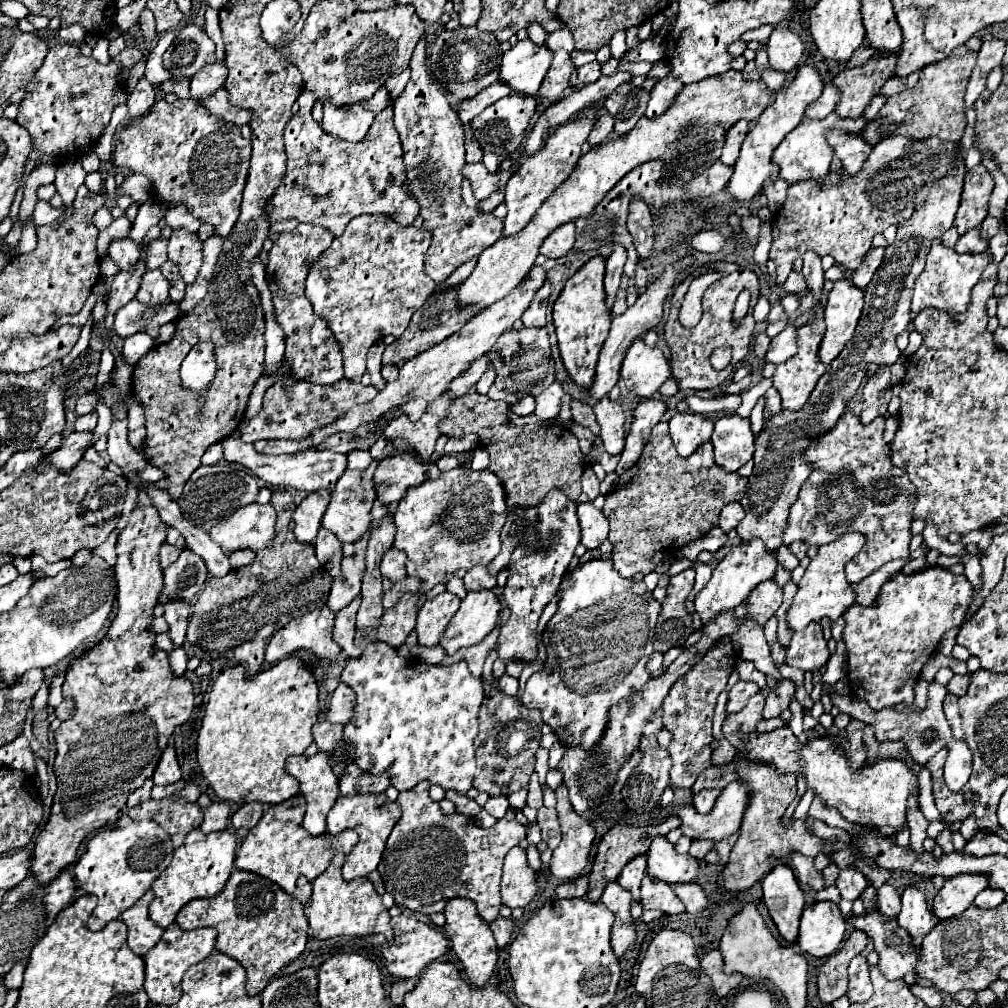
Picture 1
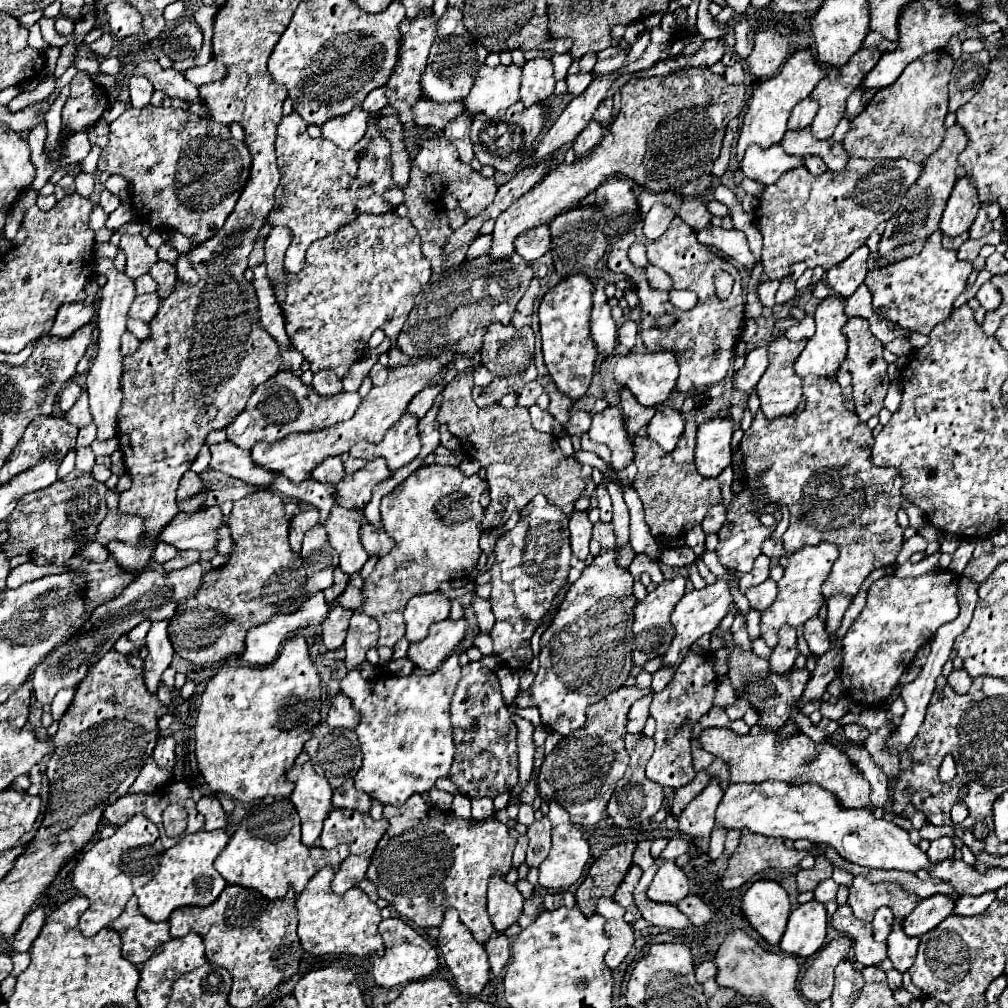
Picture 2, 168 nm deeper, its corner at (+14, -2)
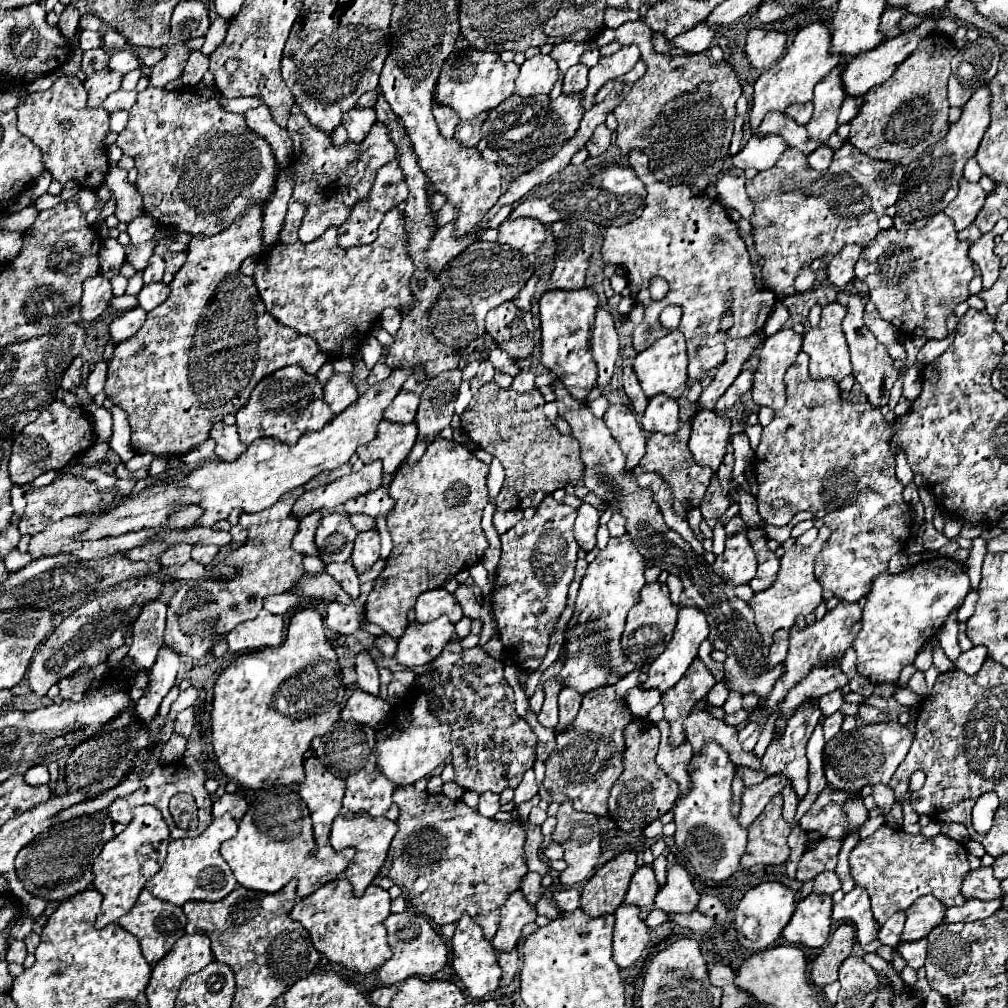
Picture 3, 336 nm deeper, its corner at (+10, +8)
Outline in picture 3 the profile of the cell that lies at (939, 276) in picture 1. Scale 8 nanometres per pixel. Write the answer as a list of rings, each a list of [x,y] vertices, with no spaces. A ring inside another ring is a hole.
[[[939,212],[921,230],[881,230],[863,248],[855,266],[855,278],[869,286],[877,312],[901,334],[941,340],[947,336],[947,316],[959,302],[969,298],[967,284],[975,276],[973,260],[967,256],[969,246],[971,242],[957,240],[953,220]]]

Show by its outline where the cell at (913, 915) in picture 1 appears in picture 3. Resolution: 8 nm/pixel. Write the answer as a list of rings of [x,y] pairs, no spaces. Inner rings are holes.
[[[915,940],[915,942],[899,942],[897,946],[899,954],[903,956],[903,960],[907,962],[907,966],[911,968],[921,968],[927,956],[927,940]]]

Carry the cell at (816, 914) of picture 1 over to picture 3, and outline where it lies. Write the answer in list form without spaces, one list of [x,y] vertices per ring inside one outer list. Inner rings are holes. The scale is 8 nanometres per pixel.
[[[809,894],[797,904],[795,914],[783,930],[783,938],[789,944],[803,944],[807,948],[823,946],[831,930],[831,906],[831,896]]]

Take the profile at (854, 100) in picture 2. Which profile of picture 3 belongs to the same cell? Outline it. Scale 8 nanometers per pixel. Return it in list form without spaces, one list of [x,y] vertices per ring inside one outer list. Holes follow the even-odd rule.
[[[847,96],[847,98],[845,98],[845,102],[843,102],[843,106],[841,106],[839,124],[849,122],[851,118],[855,118],[861,106],[863,106],[863,96]]]

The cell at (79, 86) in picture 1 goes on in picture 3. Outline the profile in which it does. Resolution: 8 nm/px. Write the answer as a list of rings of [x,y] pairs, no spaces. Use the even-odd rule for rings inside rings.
[[[103,48],[97,50],[87,50],[83,52],[83,72],[87,74],[85,86],[89,92],[87,98],[87,108],[99,108],[103,100],[119,90],[121,86],[121,72],[113,72],[107,68],[109,54]]]

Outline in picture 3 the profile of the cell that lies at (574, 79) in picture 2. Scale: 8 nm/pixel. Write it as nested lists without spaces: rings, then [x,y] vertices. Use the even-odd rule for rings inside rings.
[[[575,64],[565,72],[563,78],[563,94],[579,94],[587,86],[587,72],[585,64]]]

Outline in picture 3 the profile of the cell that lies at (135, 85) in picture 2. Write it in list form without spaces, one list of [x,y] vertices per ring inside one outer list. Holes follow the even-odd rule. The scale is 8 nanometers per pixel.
[[[177,42],[177,46],[173,46],[171,50],[167,50],[167,56],[163,58],[163,62],[155,64],[149,72],[149,86],[153,88],[165,88],[167,82],[179,78],[179,74],[185,68],[189,54],[185,52],[185,44]]]

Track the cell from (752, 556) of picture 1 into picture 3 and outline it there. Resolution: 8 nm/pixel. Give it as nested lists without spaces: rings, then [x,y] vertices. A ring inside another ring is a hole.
[[[685,606],[685,608],[681,608],[679,610],[679,620],[677,620],[677,626],[675,626],[675,634],[673,634],[671,642],[651,662],[647,678],[645,678],[645,682],[641,686],[643,688],[657,688],[661,692],[665,692],[667,688],[675,686],[681,680],[681,676],[685,674],[685,670],[689,668],[689,664],[693,662],[693,658],[697,656],[697,648],[707,638],[707,632],[709,632],[709,626],[705,622],[705,614],[703,614],[701,608],[697,608],[697,606]]]

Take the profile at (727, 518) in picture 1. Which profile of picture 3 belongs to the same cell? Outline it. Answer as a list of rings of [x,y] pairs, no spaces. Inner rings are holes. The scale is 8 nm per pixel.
[[[713,478],[713,482],[709,484],[709,488],[705,492],[705,498],[703,498],[703,502],[701,502],[699,508],[701,508],[701,514],[703,514],[705,520],[709,520],[709,518],[717,520],[729,508],[729,500],[725,498],[725,492],[721,490],[717,478]]]

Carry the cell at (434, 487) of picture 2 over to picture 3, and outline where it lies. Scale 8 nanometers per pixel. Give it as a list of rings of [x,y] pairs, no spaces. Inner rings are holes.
[[[437,438],[427,446],[421,462],[415,462],[407,472],[403,472],[401,466],[393,476],[389,484],[389,496],[395,500],[395,506],[387,516],[387,528],[393,536],[393,550],[391,556],[385,560],[385,568],[375,580],[375,586],[365,602],[365,614],[369,622],[381,626],[391,638],[397,640],[403,636],[409,624],[407,614],[409,610],[413,610],[415,600],[421,592],[443,586],[443,582],[449,580],[453,574],[467,568],[469,564],[479,562],[489,548],[489,542],[481,528],[481,512],[489,500],[485,486],[487,470],[489,466],[477,460],[469,448],[453,440]]]

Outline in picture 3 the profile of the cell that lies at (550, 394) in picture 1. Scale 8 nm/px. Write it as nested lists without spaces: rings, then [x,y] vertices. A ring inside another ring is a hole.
[[[523,370],[523,372],[519,372],[515,378],[513,378],[513,384],[511,384],[511,388],[515,390],[515,392],[533,392],[533,390],[537,390],[535,388],[535,374],[533,372],[527,372],[527,370]]]

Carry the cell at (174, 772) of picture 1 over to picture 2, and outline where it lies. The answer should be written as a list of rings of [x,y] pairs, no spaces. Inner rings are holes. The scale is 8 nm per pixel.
[[[173,736],[163,738],[163,740],[157,744],[155,752],[153,752],[153,760],[155,760],[161,768],[173,768],[173,764],[175,764],[175,746],[177,746],[177,742],[175,742]]]

